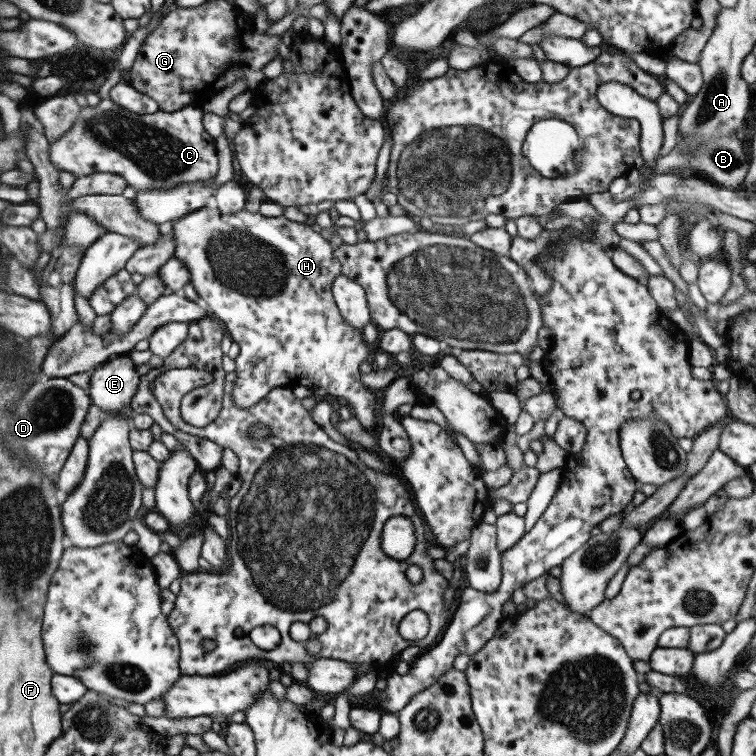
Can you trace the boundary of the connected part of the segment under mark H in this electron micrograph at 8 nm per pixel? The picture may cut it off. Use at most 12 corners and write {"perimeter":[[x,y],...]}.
{"perimeter":[[207,204],[174,257],[239,343],[238,408],[346,398],[375,433],[362,330],[306,223]]}

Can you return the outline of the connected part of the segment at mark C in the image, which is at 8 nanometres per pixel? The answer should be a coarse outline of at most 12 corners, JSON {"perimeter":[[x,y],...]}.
{"perimeter":[[109,97],[49,145],[77,178],[136,191],[210,180],[202,108],[141,115]]}

